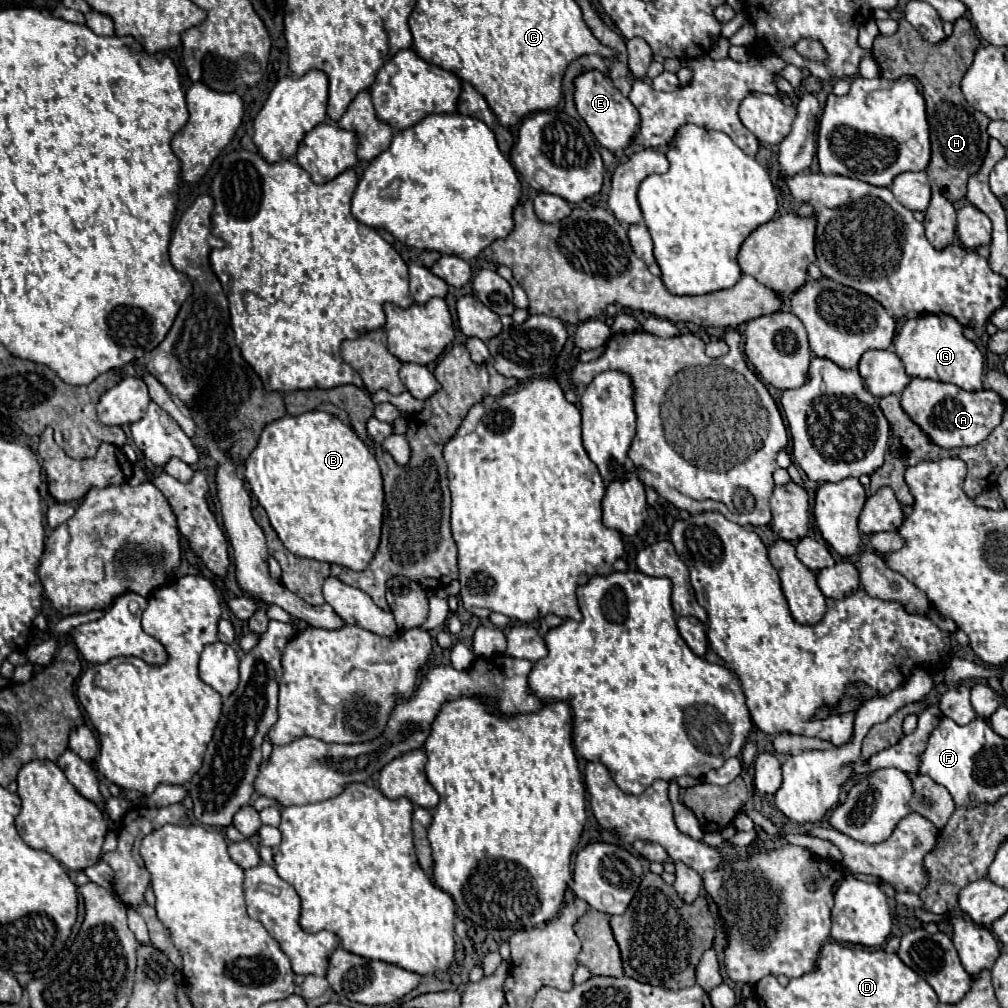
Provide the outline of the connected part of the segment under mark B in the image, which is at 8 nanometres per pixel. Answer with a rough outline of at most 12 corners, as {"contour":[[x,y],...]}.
{"contour":[[327,412],[265,426],[245,478],[289,552],[369,566],[383,478]]}

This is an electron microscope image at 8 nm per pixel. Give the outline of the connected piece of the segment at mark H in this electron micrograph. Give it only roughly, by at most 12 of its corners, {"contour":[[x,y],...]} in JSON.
{"contour":[[903,18],[877,34],[881,76],[923,84],[929,180],[961,200],[987,154],[989,118],[959,88],[979,36],[967,18],[941,44]]}

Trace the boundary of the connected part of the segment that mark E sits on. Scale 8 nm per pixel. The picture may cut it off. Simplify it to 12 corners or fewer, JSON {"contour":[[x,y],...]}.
{"contour":[[597,70],[575,80],[575,106],[597,142],[625,150],[637,108]]}

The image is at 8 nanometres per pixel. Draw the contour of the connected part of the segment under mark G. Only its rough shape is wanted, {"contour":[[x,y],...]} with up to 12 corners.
{"contour":[[953,316],[907,320],[907,376],[983,390],[983,354]]}

